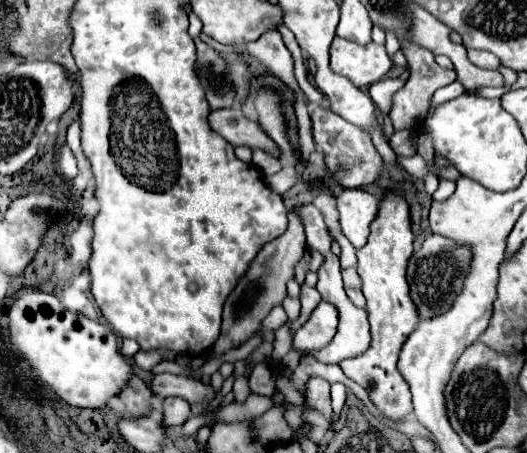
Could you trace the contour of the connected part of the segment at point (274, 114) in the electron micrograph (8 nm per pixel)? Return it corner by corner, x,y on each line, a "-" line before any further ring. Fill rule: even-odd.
261,90
255,98
255,108
259,112
261,128
279,144
283,156
293,156
291,144
285,136
285,118
279,108
279,94
273,90

